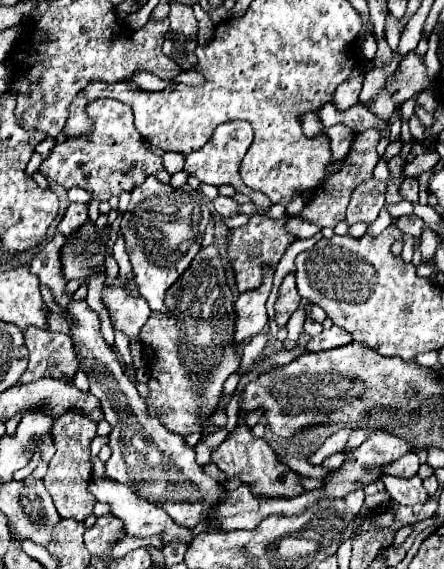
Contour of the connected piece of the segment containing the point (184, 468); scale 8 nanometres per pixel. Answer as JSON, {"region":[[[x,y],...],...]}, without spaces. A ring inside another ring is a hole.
{"region":[[[56,233],[42,251],[34,253],[30,271],[40,279],[42,285],[52,291],[54,301],[64,309],[64,317],[70,325],[74,353],[78,357],[80,369],[90,381],[90,393],[96,395],[100,403],[104,403],[104,419],[114,427],[108,443],[112,447],[112,457],[106,461],[106,477],[124,483],[130,489],[136,489],[136,495],[144,497],[148,503],[154,503],[158,509],[164,509],[176,523],[192,529],[192,525],[196,525],[196,517],[200,517],[200,511],[204,507],[208,509],[212,501],[218,501],[224,489],[214,479],[210,479],[204,469],[194,461],[194,451],[186,447],[184,439],[180,435],[168,433],[168,429],[148,413],[146,401],[138,395],[136,385],[126,377],[124,367],[112,345],[104,341],[100,333],[98,313],[90,309],[86,301],[74,301],[74,295],[66,293],[68,281],[62,275],[60,263],[62,247],[64,237]]]}

